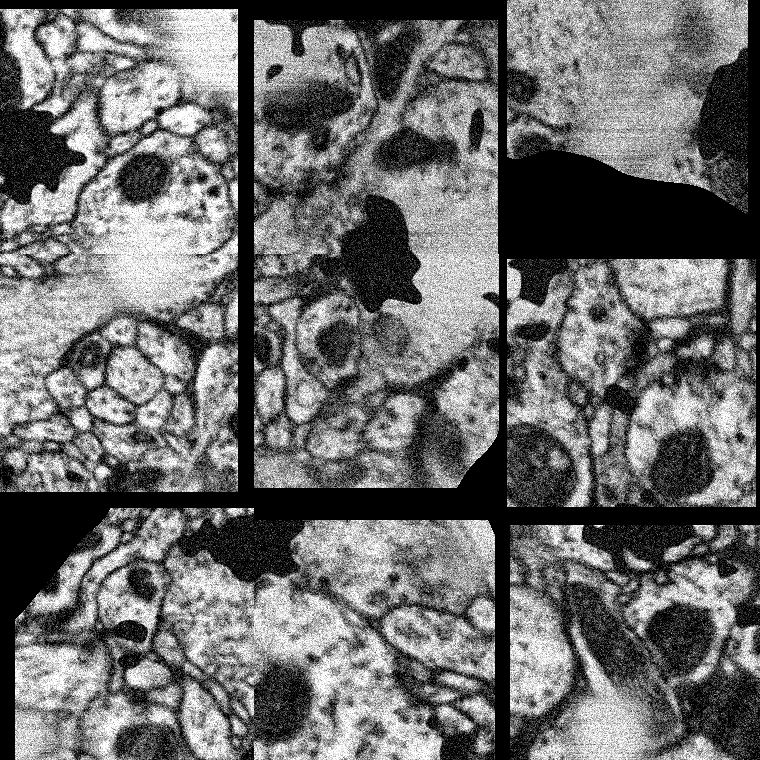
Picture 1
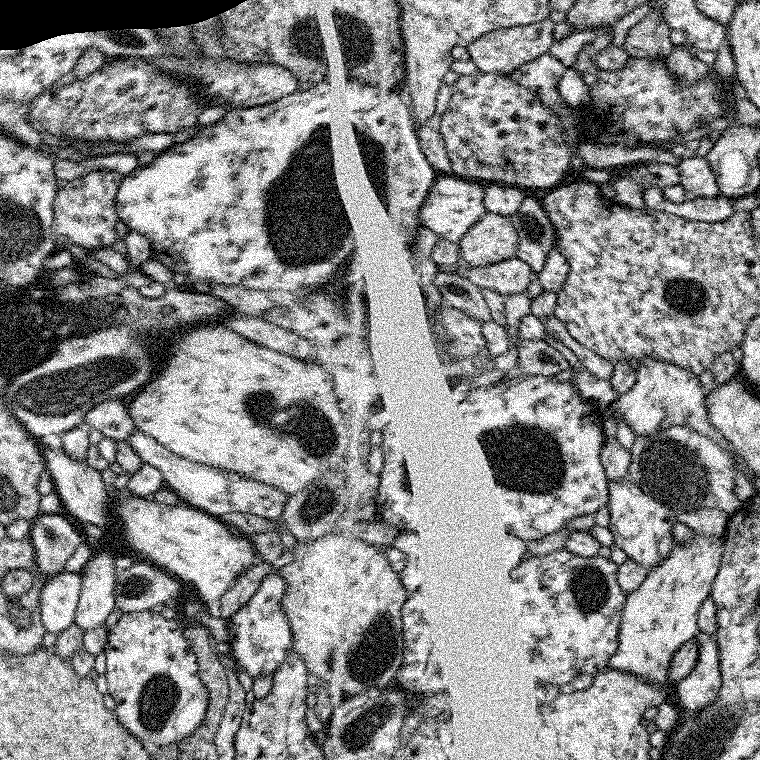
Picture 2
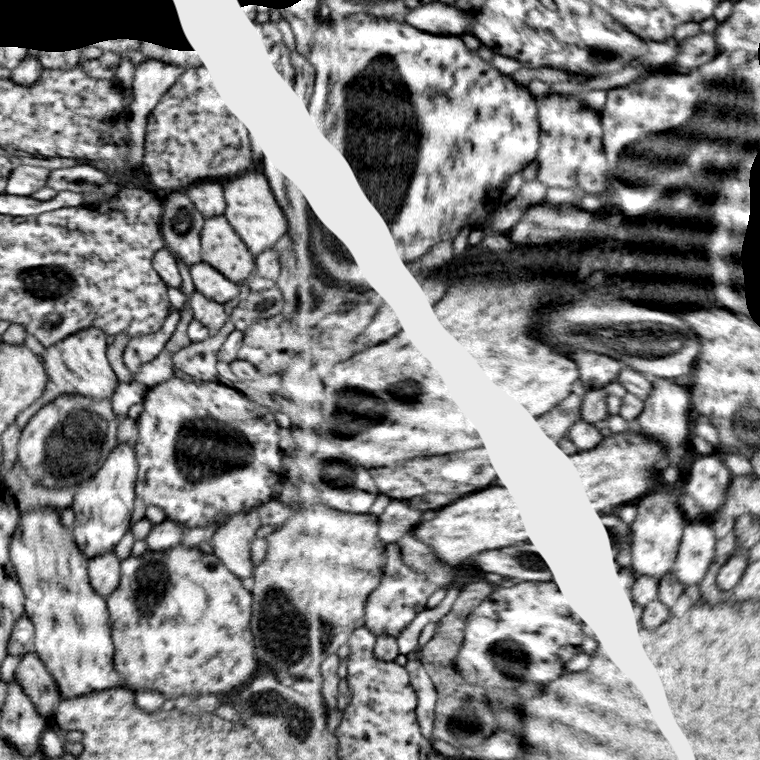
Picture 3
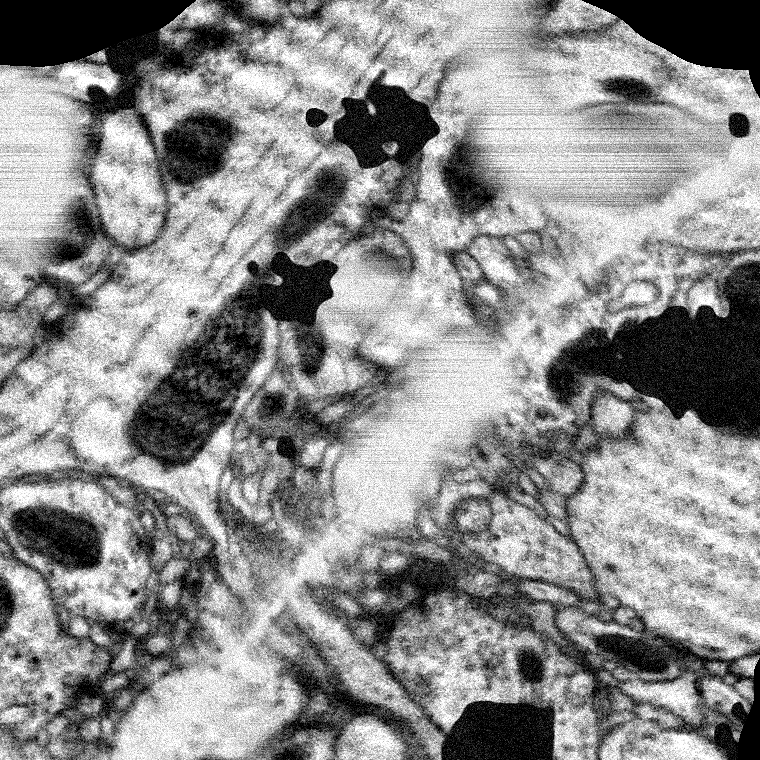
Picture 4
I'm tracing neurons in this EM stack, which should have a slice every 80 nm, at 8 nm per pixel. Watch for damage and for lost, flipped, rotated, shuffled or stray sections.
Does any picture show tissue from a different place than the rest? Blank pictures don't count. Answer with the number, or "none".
4

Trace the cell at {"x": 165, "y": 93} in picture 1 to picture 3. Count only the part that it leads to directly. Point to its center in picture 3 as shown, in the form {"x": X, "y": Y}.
{"x": 104, "y": 507}

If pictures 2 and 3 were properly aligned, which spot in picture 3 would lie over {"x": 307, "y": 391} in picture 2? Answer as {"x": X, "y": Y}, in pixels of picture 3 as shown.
{"x": 351, "y": 385}

